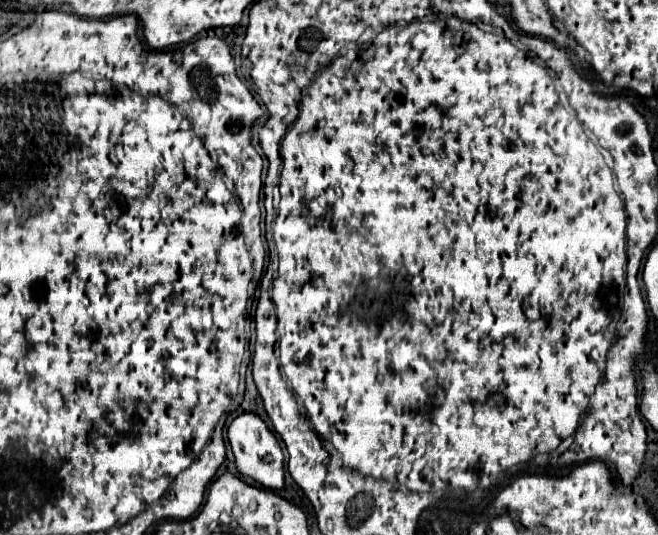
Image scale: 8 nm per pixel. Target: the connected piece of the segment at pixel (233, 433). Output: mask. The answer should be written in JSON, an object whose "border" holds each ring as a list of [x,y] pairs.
{"border":[[[251,412],[237,416],[227,428],[227,438],[231,444],[231,452],[235,456],[235,466],[237,466],[241,476],[255,480],[269,490],[281,490],[285,486],[281,446],[279,446],[277,438],[271,434],[271,430],[267,428],[267,424],[259,416],[251,414]]]}

